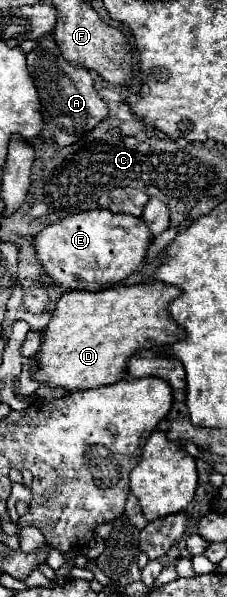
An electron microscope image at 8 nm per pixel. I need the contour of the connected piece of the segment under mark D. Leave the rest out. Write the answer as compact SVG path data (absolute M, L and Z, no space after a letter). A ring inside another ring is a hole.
M162 281L132 287L114 285L96 293L64 293L44 331L34 379L46 387L62 387L66 391L96 389L118 383L126 375L128 359L138 349L172 345L186 337L186 331L168 313L168 303L180 293L180 287Z

